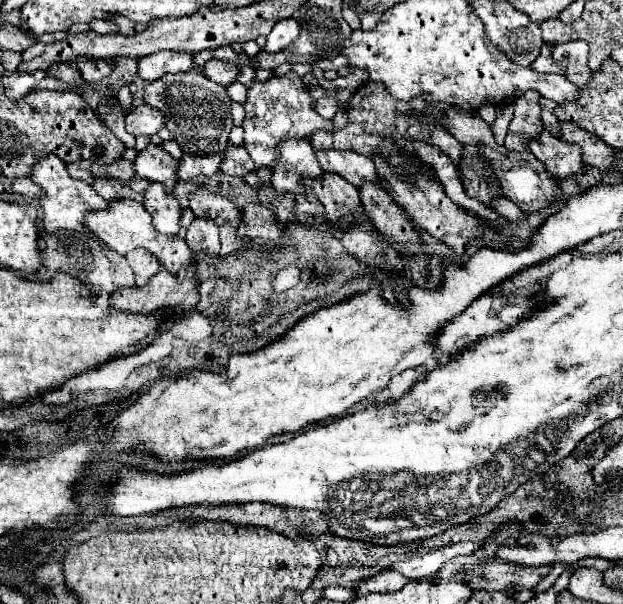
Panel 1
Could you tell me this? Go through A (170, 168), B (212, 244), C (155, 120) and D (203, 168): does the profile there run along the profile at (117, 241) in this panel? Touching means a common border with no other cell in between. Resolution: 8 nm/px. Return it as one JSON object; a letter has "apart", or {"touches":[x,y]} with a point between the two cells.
{"A":"apart","B":{"touches":[189,245]},"C":"apart","D":"apart"}

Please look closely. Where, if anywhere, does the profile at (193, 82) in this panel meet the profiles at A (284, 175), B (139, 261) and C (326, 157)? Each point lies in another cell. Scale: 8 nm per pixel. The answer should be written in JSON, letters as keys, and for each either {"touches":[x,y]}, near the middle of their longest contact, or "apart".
{"A":"apart","B":"apart","C":"apart"}

